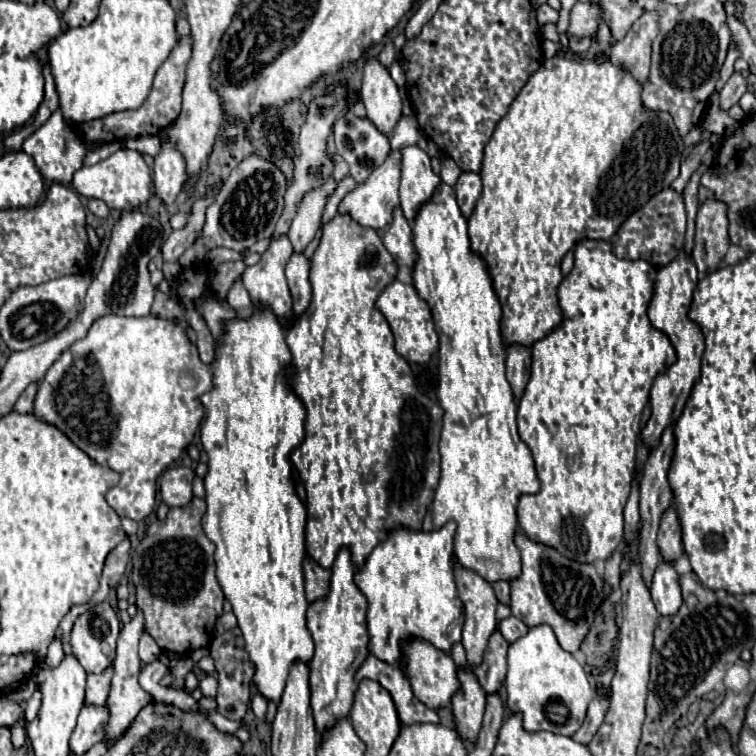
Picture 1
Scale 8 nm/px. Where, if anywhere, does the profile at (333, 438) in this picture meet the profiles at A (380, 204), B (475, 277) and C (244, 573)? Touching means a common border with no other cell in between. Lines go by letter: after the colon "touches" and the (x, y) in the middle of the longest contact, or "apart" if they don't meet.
A: touches (358, 222)
B: touches (438, 450)
C: touches (297, 398)

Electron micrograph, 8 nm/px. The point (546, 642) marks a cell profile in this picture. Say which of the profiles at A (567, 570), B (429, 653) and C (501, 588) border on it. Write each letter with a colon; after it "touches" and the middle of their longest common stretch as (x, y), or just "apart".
A: touches (555, 638)
B: apart
C: apart

